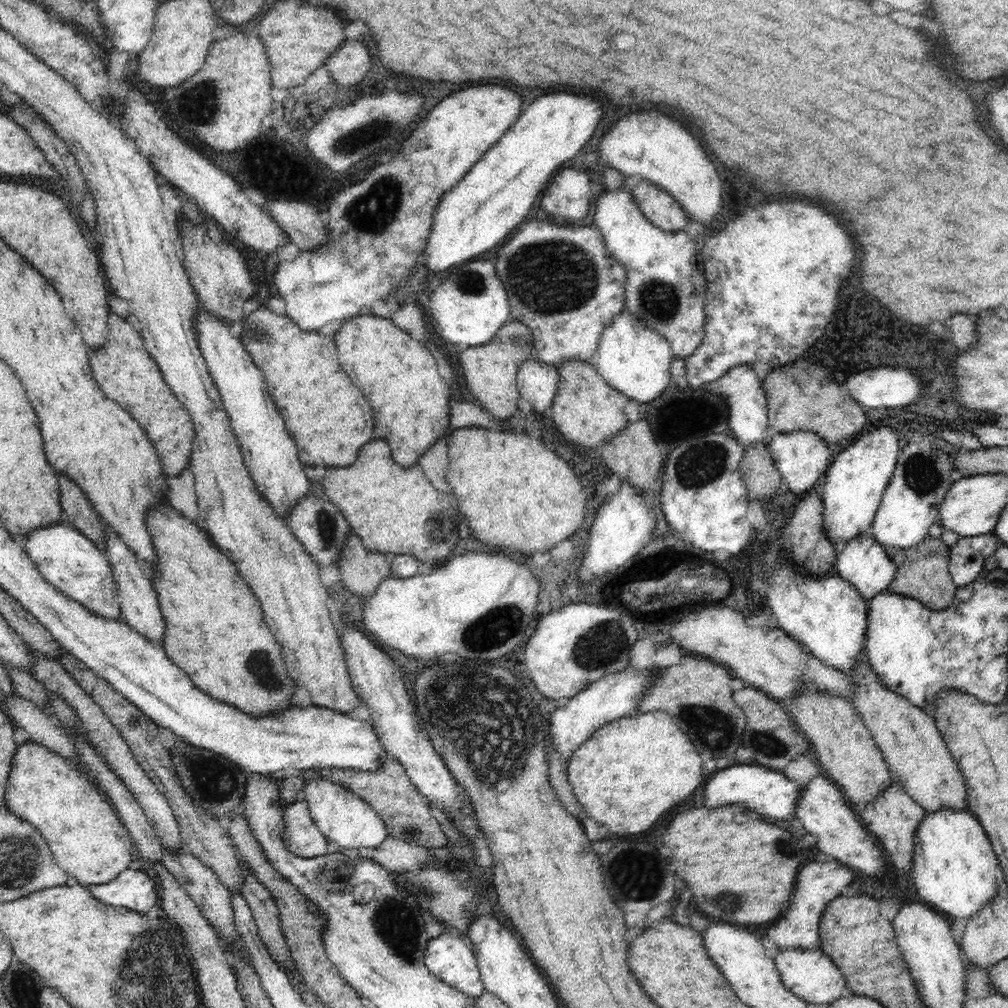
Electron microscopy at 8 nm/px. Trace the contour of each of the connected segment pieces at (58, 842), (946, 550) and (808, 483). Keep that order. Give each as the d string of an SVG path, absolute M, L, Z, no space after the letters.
M27 742L17 746L9 776L5 790L5 810L18 819L34 824L42 832L44 840L53 852L55 862L66 875L74 877L78 884L86 888L91 885L109 884L122 870L130 866L135 852L126 825L121 822L99 787L91 782L80 767L39 743Z
M929 535L910 548L885 549L886 554L897 568L894 580L888 587L888 592L907 596L919 600L930 610L944 610L952 604L957 586L949 575L950 549L940 538L933 538Z
M798 430L798 432L790 432L790 434L776 434L768 442L769 449L775 464L782 478L788 482L788 488L792 494L802 494L803 492L810 492L816 483L819 482L821 476L824 475L833 458L830 457L832 452L828 451L827 444L815 432L806 432L805 430Z

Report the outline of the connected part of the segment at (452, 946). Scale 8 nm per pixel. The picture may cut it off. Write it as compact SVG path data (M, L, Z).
M441 934L430 939L425 963L430 974L470 998L485 991L473 947L463 937Z

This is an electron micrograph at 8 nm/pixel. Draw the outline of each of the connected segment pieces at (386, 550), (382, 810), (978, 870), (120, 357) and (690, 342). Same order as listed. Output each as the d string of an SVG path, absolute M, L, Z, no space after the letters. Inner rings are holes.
M374 440L362 446L350 468L328 467L323 476L324 496L345 516L362 542L372 552L386 555L412 555L420 563L442 565L458 543L458 510L454 496L438 492L420 466L396 468L390 444Z
M382 760L380 768L374 772L354 771L350 769L338 768L316 768L306 771L300 771L298 776L291 778L278 779L279 802L282 802L284 808L294 802L294 794L298 790L303 790L307 781L311 779L328 779L332 783L338 783L347 790L351 790L356 796L359 796L364 802L367 802L378 817L387 826L387 833L394 838L401 838L408 844L417 844L426 848L445 847L447 843L446 835L441 829L439 817L431 808L430 804L420 799L417 787L412 784L402 764L398 760Z
M943 809L936 813L928 813L918 824L916 836L914 836L914 854L912 856L912 870L910 881L914 886L920 900L943 914L949 920L954 918L972 918L976 912L980 912L999 890L998 880L1001 868L999 860L992 848L980 821L968 811L954 811Z
M111 309L107 316L107 331L106 346L90 354L90 364L98 386L106 398L126 408L126 412L130 412L130 416L134 416L134 420L144 428L146 436L158 451L163 472L168 477L182 474L191 461L194 442L194 423L189 413L167 385L160 367L146 350L141 334Z
M626 187L620 188L618 192L604 192L598 198L594 217L594 225L602 233L607 253L615 258L616 263L626 268L624 309L642 320L644 326L663 336L671 344L675 357L686 360L699 348L706 334L704 300L706 300L707 281L701 256L704 236L691 236L683 230L666 232L656 228L634 202L632 190Z

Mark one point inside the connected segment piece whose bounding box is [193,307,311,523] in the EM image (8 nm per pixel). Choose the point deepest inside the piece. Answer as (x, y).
(270, 454)

